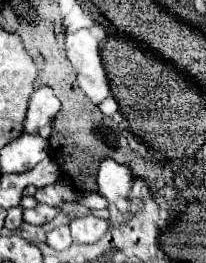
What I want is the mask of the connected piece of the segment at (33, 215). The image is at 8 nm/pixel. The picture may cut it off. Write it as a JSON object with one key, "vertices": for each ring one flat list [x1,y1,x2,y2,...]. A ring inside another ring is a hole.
{"vertices":[[38,204,32,210,24,210,24,222,34,224,34,226,44,226,44,224,52,222,60,212,62,212,60,206,44,206,44,204]]}

